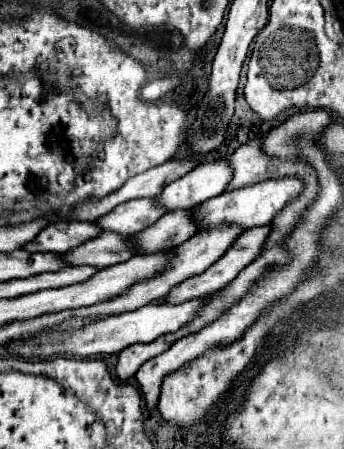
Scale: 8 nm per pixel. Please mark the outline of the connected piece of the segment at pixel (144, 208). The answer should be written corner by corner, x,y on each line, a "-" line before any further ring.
136,198
114,208
106,216
98,218
96,224
102,230
110,230
118,234
138,234
146,230
150,224
154,224
160,216
164,216
164,212
154,204
154,200

